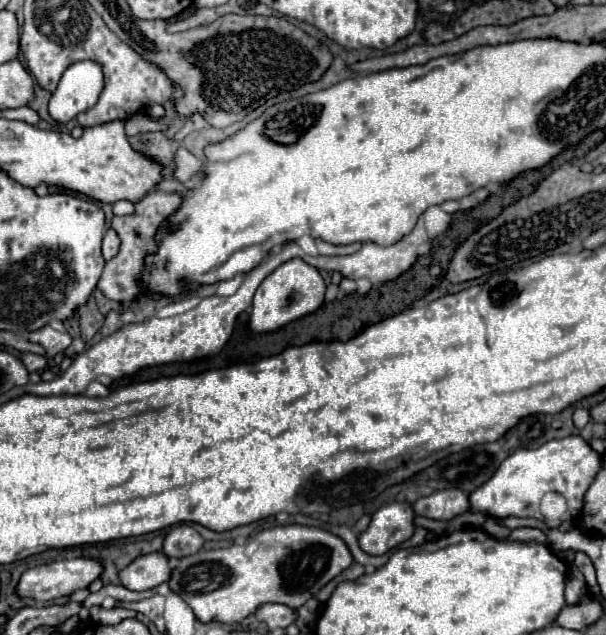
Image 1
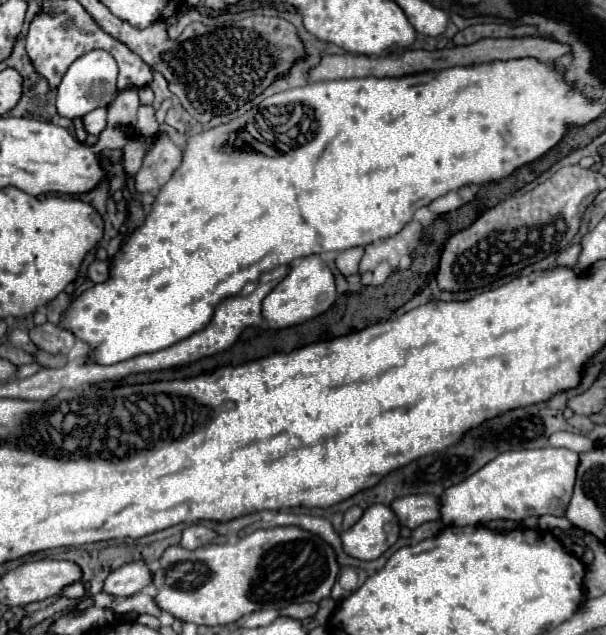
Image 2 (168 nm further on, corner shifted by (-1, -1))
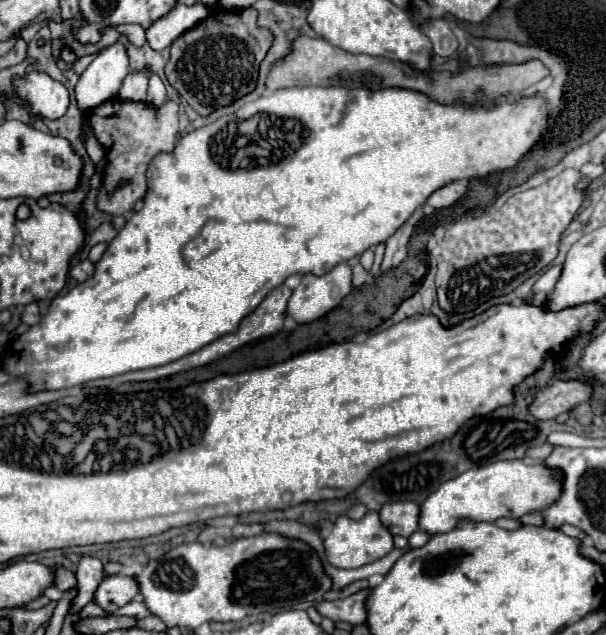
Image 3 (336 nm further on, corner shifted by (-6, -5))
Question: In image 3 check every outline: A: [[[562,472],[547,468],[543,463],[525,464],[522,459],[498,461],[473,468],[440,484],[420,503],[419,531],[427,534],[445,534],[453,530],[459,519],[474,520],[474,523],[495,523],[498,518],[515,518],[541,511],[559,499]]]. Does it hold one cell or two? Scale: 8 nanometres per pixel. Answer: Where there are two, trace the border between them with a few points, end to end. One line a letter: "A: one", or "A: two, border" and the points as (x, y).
A: one

